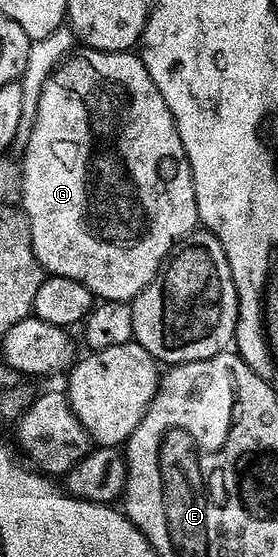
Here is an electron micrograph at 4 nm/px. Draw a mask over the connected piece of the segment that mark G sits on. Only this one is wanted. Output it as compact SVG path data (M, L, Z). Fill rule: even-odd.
M84 48L83 53L72 52L63 58L52 69L49 79L45 79L45 87L41 87L41 95L37 99L37 115L31 128L27 144L22 146L21 184L18 196L23 196L21 208L29 223L29 235L33 243L33 255L37 255L37 263L52 277L77 279L96 297L105 301L132 302L138 293L159 274L159 268L167 260L167 254L189 233L194 233L199 225L197 215L197 199L193 191L193 175L189 167L189 159L185 155L185 147L181 147L181 135L177 135L175 117L169 111L161 91L157 91L157 83L149 79L149 71L145 71L145 63L138 52L110 53Z

